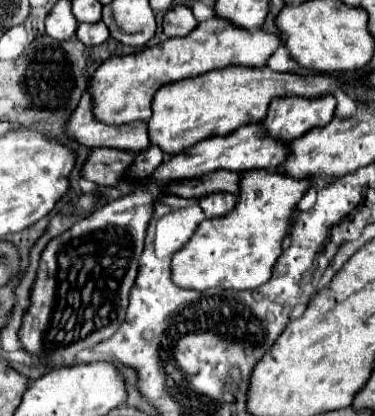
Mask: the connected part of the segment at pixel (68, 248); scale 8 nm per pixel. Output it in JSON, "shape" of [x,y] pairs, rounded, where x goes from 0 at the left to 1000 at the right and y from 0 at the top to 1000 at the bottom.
{"shape":[[[659,298],[611,327],[563,327],[456,375],[397,428],[365,438],[339,471],[275,490],[243,519],[216,524],[141,572],[109,611],[77,707],[77,740],[51,788],[67,846],[115,865],[136,889],[189,880],[205,861],[200,851],[259,832],[317,793],[344,736],[344,697],[365,663],[387,558],[408,524],[408,490],[440,466],[435,457],[451,442],[536,428],[584,404],[627,413],[675,404],[733,409],[755,375],[765,375],[765,346],[733,346],[733,337],[701,327],[691,298]]]}

